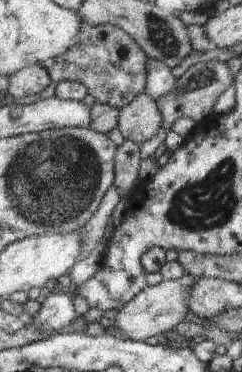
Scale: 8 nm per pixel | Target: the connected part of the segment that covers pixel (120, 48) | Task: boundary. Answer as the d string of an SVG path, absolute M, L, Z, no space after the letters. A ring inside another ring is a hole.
M109 23L95 25L94 27L84 27L78 34L77 43L73 45L65 54L56 56L42 63L44 69L50 74L53 82L79 81L84 84L87 94L92 96L101 104L115 107L117 110L131 103L133 99L146 88L147 81L147 56L135 40L119 26Z

